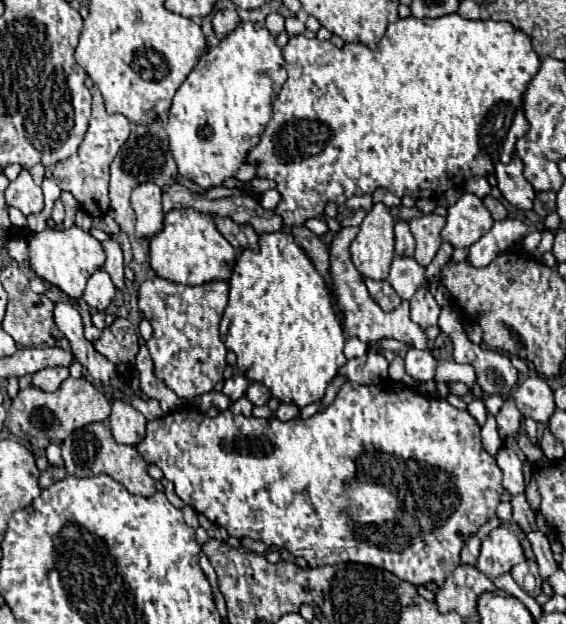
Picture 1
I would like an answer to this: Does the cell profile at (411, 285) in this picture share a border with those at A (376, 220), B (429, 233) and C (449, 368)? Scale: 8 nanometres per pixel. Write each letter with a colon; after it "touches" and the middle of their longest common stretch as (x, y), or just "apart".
A: touches (389, 267)
B: touches (419, 263)
C: apart

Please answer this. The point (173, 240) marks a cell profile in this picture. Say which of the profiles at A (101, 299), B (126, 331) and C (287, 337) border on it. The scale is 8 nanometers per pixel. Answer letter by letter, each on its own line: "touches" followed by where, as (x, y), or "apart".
A: apart
B: apart
C: touches (234, 265)

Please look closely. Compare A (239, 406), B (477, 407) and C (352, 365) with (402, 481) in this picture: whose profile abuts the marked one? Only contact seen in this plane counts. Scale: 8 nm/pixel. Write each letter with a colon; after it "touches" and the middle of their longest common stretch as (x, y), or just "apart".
A: touches (239, 413)
B: touches (473, 418)
C: touches (365, 384)

